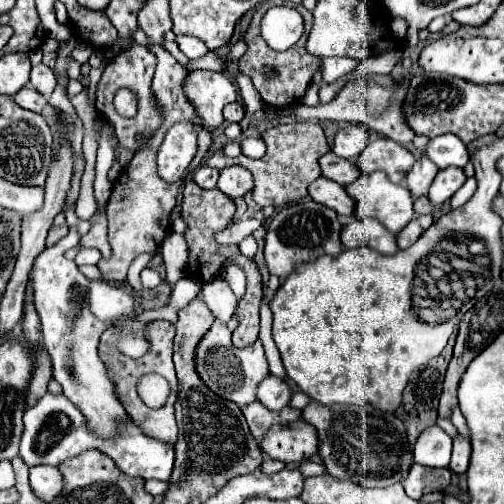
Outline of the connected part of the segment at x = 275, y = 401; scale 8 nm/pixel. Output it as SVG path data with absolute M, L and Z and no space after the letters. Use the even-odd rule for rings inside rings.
M266 376L256 388L256 398L268 410L280 410L280 408L288 406L290 396L292 396L290 386L284 380L276 378L276 376Z

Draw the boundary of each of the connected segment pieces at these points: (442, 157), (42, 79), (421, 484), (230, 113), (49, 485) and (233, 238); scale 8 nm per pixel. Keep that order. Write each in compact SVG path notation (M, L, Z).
M444 134L444 136L432 138L426 148L426 156L438 168L448 168L448 166L462 168L470 158L464 142L460 142L460 138L456 134Z
M38 64L38 66L32 66L32 74L30 74L30 84L44 96L50 96L52 90L56 88L56 76L54 72L44 66L44 64Z
M412 464L408 476L402 480L404 490L410 498L422 498L430 492L444 492L450 484L448 468L428 468L422 464Z
M232 102L232 104L228 104L224 108L226 122L242 122L244 120L244 114L246 114L246 110L244 110L242 102Z
M34 466L30 468L30 486L40 500L52 502L56 500L56 496L60 496L64 488L64 478L54 466Z
M256 219L244 220L244 222L232 222L230 224L230 230L220 230L216 234L216 242L218 244L240 244L248 234L252 234L254 230L263 227L263 224Z

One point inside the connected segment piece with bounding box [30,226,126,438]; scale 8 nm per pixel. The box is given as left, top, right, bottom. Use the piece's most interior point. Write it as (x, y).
(70, 331)

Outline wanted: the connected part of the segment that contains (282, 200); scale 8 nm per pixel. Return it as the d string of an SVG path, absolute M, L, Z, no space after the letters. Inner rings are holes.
M310 122L278 125L264 130L262 140L266 142L268 152L260 160L252 160L252 158L246 158L246 156L229 158L224 156L221 149L212 153L207 158L206 163L212 168L218 168L219 171L234 166L234 164L250 170L252 176L254 176L252 198L260 208L266 208L270 204L280 208L280 206L286 206L290 202L296 202L296 200L304 198L308 194L308 184L314 182L320 176L320 166L318 166L320 156L324 156L330 150L322 126Z

